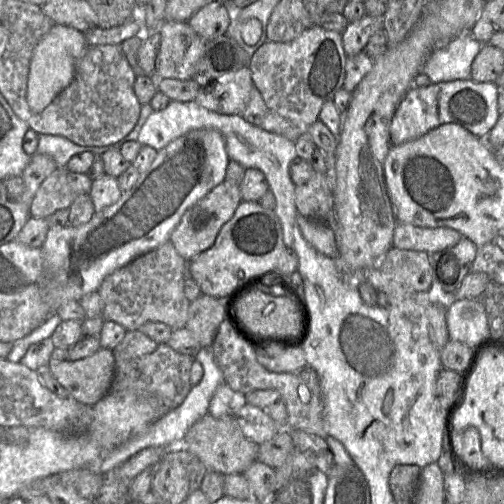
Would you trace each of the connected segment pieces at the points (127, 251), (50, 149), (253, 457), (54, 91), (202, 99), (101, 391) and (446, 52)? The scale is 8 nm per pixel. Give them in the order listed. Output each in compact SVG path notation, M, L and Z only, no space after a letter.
M205 128L189 131L157 151L155 160L140 174L132 188L123 192L113 205L95 212L90 221L77 227L48 226L41 246L43 267L37 284L41 301L48 306L49 316L64 303L79 301L83 296L97 292L103 280L115 270L170 241L183 213L225 180L229 160L225 139L219 131Z
M38 136L36 153L50 156L55 161L58 169L65 169L69 159L81 152L91 152L99 157L106 152L106 146L80 146L61 136Z
M209 413L195 422L186 432L181 447L197 456L208 471L223 475L242 474L257 461L259 445L246 438L234 416L214 418Z
M53 24L39 40L30 59L26 90L26 100L33 113L42 112L70 84L74 77L76 62L88 47L84 33L59 24Z
M243 67L212 86L202 89L195 102L219 114L241 115L253 87L251 70Z
M100 348L93 355L80 360L50 361L48 367L70 397L80 404L94 405L110 390L115 371L115 360L112 350Z
M465 32L449 41L445 46L438 47L426 59L421 71L432 83L452 80L469 79L474 58L479 53L483 43L476 40L470 32Z

